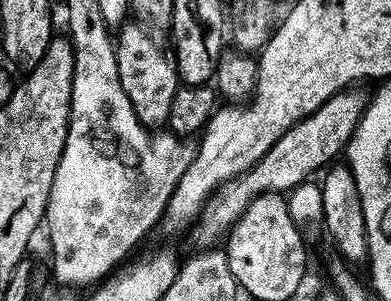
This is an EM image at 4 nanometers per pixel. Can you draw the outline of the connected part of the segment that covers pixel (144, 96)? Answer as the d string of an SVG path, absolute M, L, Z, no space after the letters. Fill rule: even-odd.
M128 22L115 37L118 78L134 114L149 130L160 130L167 125L170 106L178 87L176 65L173 57L160 49L160 44L151 36L149 29L139 22ZM120 35L120 36L119 36Z

